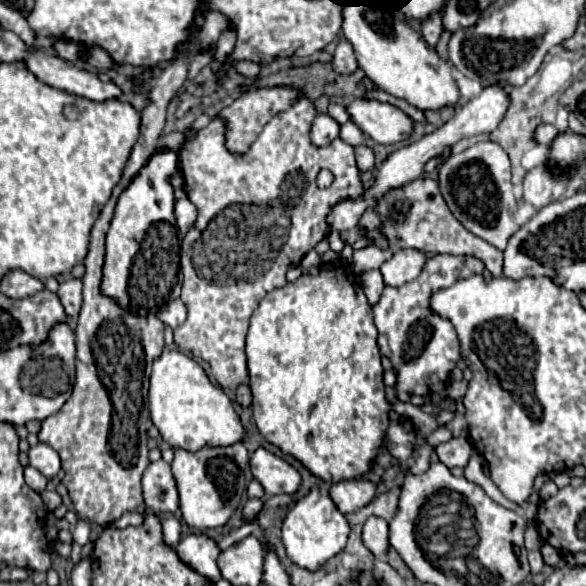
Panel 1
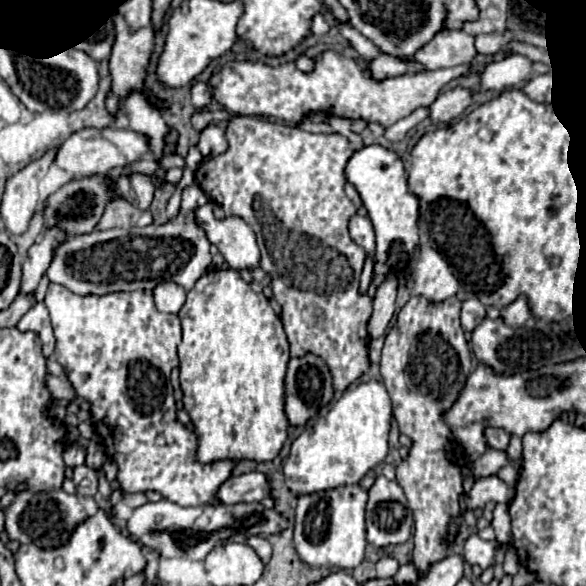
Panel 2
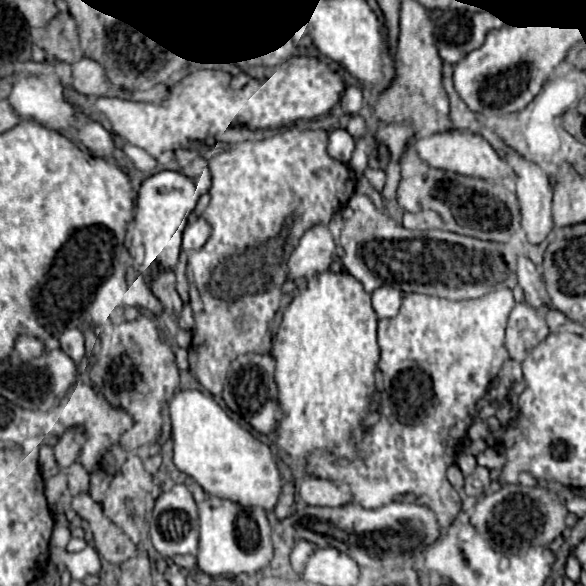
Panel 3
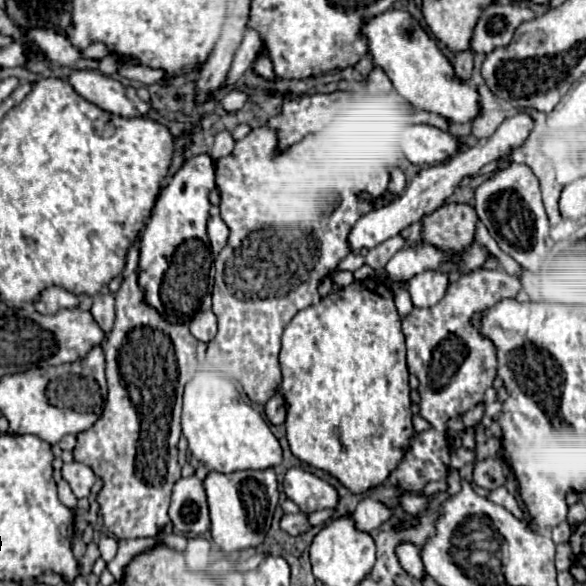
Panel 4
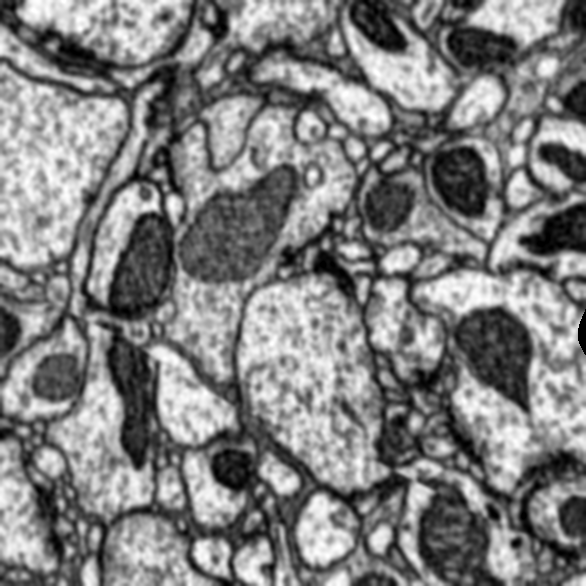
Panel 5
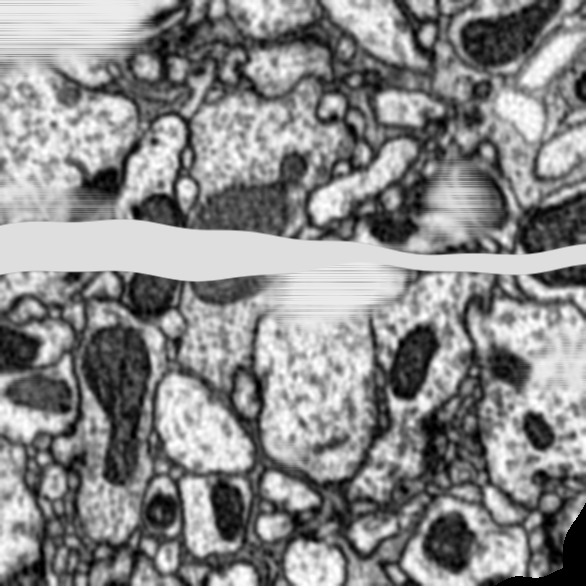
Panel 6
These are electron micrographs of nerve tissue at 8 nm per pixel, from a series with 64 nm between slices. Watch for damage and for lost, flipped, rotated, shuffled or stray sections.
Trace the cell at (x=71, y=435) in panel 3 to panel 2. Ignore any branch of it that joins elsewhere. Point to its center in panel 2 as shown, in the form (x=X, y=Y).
(x=498, y=439)

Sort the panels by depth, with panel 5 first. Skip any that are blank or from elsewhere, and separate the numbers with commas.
5, 1, 4, 6, 2, 3

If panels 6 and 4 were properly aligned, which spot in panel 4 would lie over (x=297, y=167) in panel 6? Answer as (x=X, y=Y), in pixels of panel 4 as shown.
(x=329, y=203)

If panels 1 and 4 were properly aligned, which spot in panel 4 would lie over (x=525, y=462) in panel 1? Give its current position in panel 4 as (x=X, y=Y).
(x=554, y=482)

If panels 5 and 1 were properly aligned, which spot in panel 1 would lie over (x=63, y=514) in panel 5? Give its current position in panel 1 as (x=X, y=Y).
(x=53, y=509)

